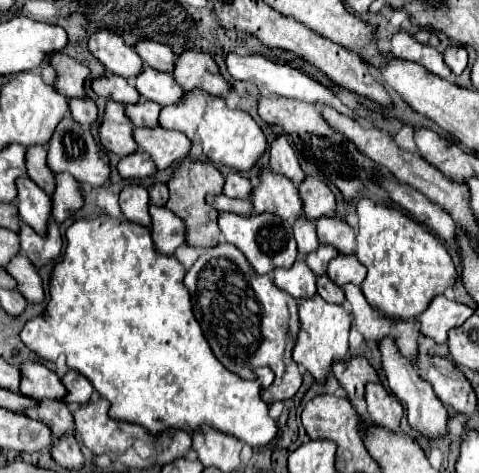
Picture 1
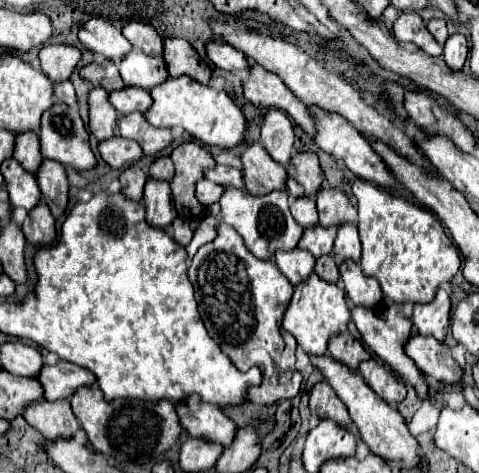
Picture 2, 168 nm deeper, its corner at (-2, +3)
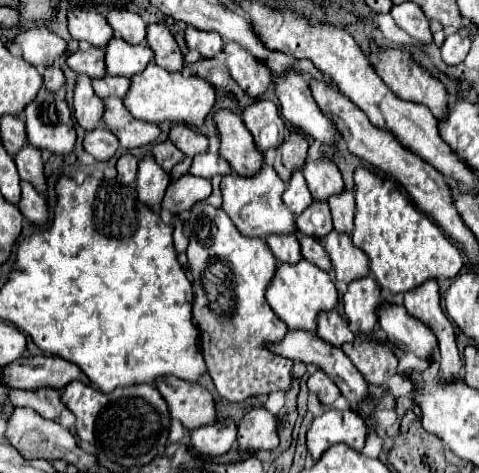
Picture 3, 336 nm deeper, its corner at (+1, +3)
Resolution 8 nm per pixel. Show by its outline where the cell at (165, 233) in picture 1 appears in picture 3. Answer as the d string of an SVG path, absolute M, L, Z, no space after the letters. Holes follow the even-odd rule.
M147 156L139 162L139 174L135 184L137 184L139 198L147 208L159 210L169 182L171 182L169 174L155 164L153 156Z

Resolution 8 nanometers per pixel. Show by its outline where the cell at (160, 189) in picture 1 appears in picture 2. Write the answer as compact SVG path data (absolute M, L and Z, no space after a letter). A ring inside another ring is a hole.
M160 156L154 160L154 164L150 166L150 176L154 180L166 180L170 182L172 176L174 176L174 164L168 156Z

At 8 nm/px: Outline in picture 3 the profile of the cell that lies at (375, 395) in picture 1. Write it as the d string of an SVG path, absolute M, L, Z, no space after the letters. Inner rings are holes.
M361 338L355 344L345 344L343 352L363 374L363 378L373 386L385 386L387 380L397 374L399 360L387 346L379 344L375 338Z

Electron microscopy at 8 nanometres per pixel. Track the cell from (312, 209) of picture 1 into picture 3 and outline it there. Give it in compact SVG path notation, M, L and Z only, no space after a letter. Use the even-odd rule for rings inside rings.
M291 132L281 144L281 148L277 148L273 168L283 182L289 182L291 174L305 166L305 160L307 160L307 140L305 136Z

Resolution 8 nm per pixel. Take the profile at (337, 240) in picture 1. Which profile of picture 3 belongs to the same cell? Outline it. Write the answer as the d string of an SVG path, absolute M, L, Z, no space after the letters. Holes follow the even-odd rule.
M319 158L319 162L307 160L303 176L309 184L313 200L329 200L329 196L337 196L345 190L337 166L327 158Z

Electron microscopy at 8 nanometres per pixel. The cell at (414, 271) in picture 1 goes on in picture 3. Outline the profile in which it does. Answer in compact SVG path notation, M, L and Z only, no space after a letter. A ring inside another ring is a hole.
M359 166L355 170L355 202L355 230L351 240L369 256L375 280L385 292L411 292L425 280L455 278L459 274L463 266L459 246L399 192L395 180L379 178Z

